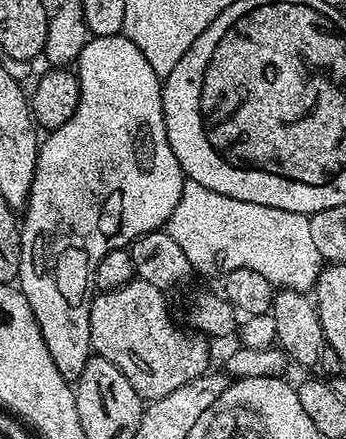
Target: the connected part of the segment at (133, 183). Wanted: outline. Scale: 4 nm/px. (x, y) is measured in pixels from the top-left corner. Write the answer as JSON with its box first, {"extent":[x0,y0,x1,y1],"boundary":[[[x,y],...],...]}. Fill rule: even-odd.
{"extent":[18,34,186,382],"boundary":[[[124,34],[91,37],[82,48],[74,66],[76,77],[80,83],[78,110],[74,110],[74,114],[70,114],[70,122],[62,122],[62,126],[51,129],[45,135],[48,136],[45,140],[43,137],[40,153],[36,155],[34,182],[30,186],[28,202],[22,209],[20,274],[18,277],[20,293],[26,298],[26,302],[30,302],[30,310],[34,310],[34,318],[38,322],[38,330],[42,330],[46,350],[50,350],[50,358],[54,358],[54,366],[58,366],[58,374],[62,374],[62,378],[66,378],[69,382],[74,382],[82,374],[82,366],[86,366],[92,352],[90,306],[96,288],[98,262],[102,262],[102,258],[106,254],[110,254],[110,250],[127,249],[140,236],[161,231],[174,214],[174,206],[178,206],[186,183],[184,171],[178,166],[178,158],[174,158],[174,150],[170,150],[170,142],[166,134],[166,122],[162,110],[162,78],[153,70],[152,64],[143,57],[138,46],[135,46],[134,42],[130,42],[127,35]]]}

